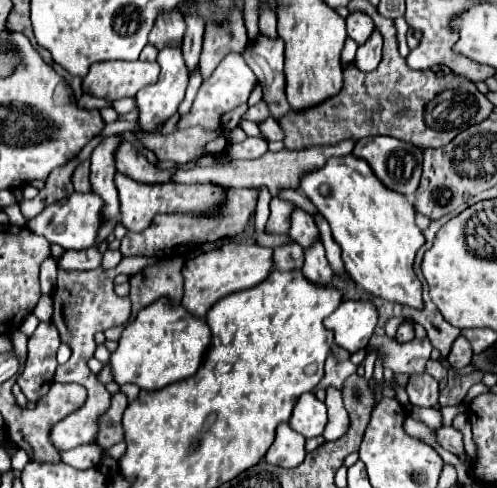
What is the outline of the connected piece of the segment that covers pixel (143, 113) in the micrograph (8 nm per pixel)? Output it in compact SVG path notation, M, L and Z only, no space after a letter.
M181 47L161 49L157 63L161 67L159 81L155 85L143 87L135 95L139 109L139 123L145 129L153 129L177 113L177 107L185 97L189 81L189 69L185 65Z

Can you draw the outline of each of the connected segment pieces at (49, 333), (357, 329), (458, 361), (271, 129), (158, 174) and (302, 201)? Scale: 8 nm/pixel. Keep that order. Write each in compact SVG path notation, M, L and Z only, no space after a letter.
M39 323L35 333L29 337L27 365L17 379L17 385L23 395L27 395L29 403L37 403L37 399L49 391L57 367L55 353L59 345L61 341L57 337L57 329L53 329L53 323Z
M343 301L327 319L325 327L333 329L335 345L355 353L367 347L377 325L377 307L371 301Z
M459 335L459 337L453 341L453 347L451 347L449 355L447 355L447 361L449 361L455 369L463 369L463 367L467 367L467 365L471 363L471 355L473 355L473 351L471 351L469 341L467 341L463 335Z
M267 117L265 121L259 123L259 129L261 129L261 135L265 141L282 141L284 133L279 127L279 123L273 119L273 117Z
M123 141L115 153L115 167L119 173L139 181L139 183L167 183L175 175L177 167L157 169L149 163L129 141Z
M283 189L283 191L279 193L279 197L281 197L281 199L291 201L291 203L295 203L297 207L305 209L305 211L307 211L307 213L311 213L311 215L313 215L313 213L317 213L317 209L311 205L311 201L309 201L301 191L291 191L291 189L287 189L287 191L285 191L285 189Z

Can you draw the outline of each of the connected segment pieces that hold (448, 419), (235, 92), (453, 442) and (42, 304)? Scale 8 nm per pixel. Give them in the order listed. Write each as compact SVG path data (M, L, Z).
M459 404L457 406L447 406L440 409L443 417L443 426L449 426L452 424L453 419L457 413L466 413L467 406L465 404Z
M229 53L221 59L221 63L217 65L217 69L211 73L209 79L203 81L197 99L193 101L193 107L189 113L181 115L177 129L191 129L191 127L203 127L203 129L219 129L223 125L223 115L233 111L235 107L239 107L241 103L247 103L249 93L255 85L257 77L255 73L249 69L249 65L245 63L245 59L239 53Z
M441 427L441 429L435 429L435 439L437 443L455 453L455 455L461 455L465 449L463 449L463 437L461 437L461 431L457 431L455 427Z
M43 295L41 301L39 301L39 305L35 307L33 315L35 315L39 321L51 321L51 313L53 313L53 309L51 309L51 297L49 297L49 295Z

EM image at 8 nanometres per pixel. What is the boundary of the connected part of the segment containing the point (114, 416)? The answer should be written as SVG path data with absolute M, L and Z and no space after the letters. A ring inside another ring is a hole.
M117 391L111 397L111 407L97 421L99 431L97 431L97 439L95 441L97 441L99 447L109 449L115 443L119 443L119 441L125 439L125 431L123 431L123 425L121 425L121 417L123 417L125 407L127 407L125 395L121 391Z

